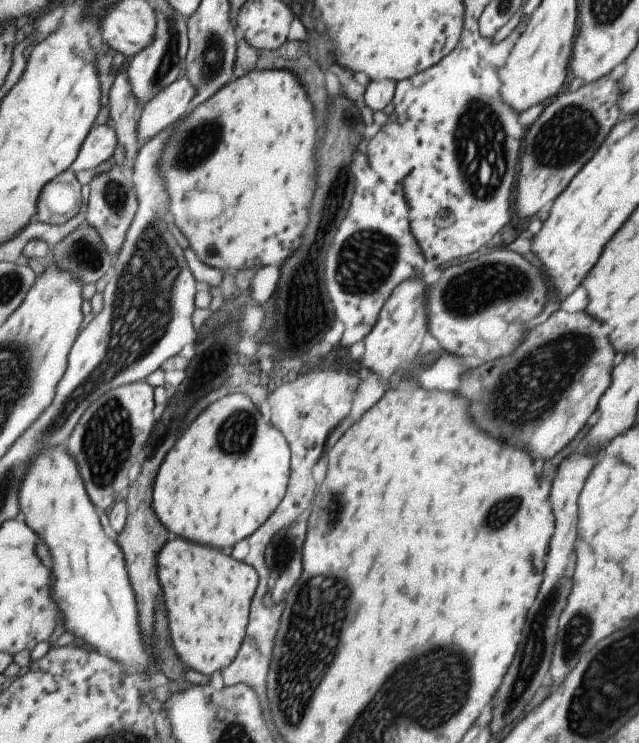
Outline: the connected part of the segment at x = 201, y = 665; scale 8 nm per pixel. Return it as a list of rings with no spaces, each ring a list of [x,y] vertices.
[[[175,538],[171,540],[171,544],[167,544],[167,548],[163,548],[163,552],[159,554],[159,580],[163,584],[163,590],[165,590],[165,598],[167,598],[167,608],[169,608],[169,618],[171,618],[171,636],[173,636],[173,642],[175,642],[175,648],[177,652],[181,654],[181,658],[191,664],[191,669],[209,676],[215,674],[215,672],[223,672],[231,666],[238,659],[239,652],[243,646],[243,642],[247,638],[247,624],[249,624],[249,608],[252,608],[251,600],[257,592],[257,588],[260,582],[259,574],[257,570],[245,562],[237,562],[233,556],[227,556],[223,550],[217,548],[203,546],[203,544],[197,544],[187,540],[185,538]]]

